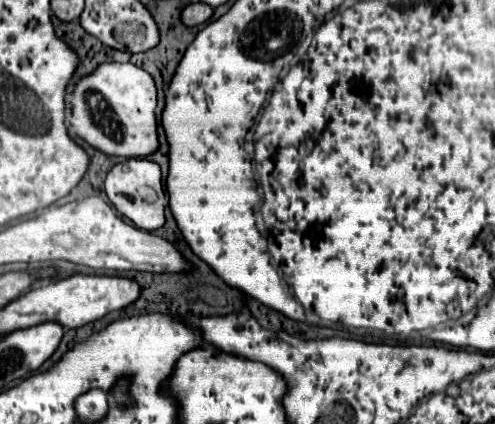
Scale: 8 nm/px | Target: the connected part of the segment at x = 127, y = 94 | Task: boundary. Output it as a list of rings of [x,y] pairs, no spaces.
[[[104,63],[98,69],[84,77],[72,93],[72,115],[70,131],[84,139],[88,145],[120,157],[148,157],[154,155],[160,147],[158,143],[158,101],[154,79],[140,67],[132,63]]]

